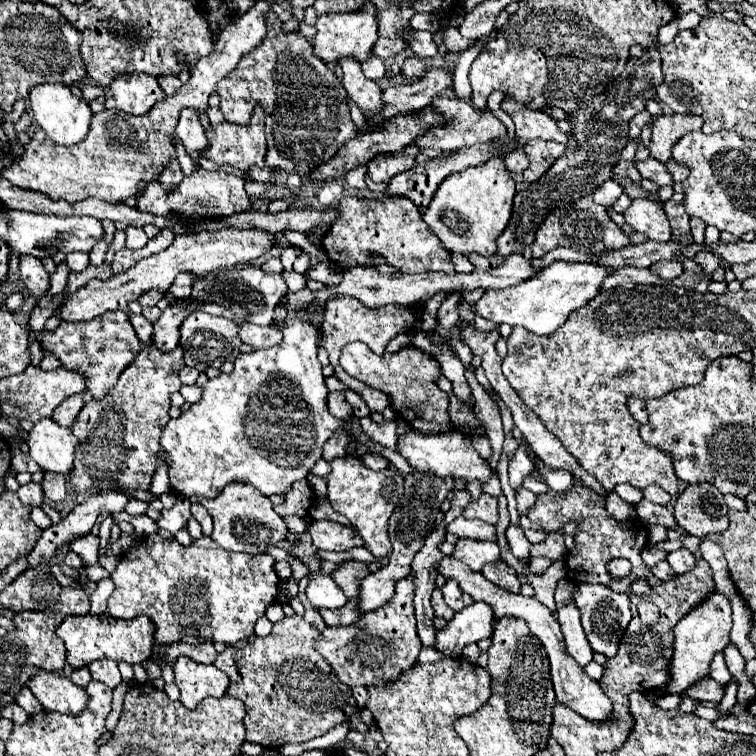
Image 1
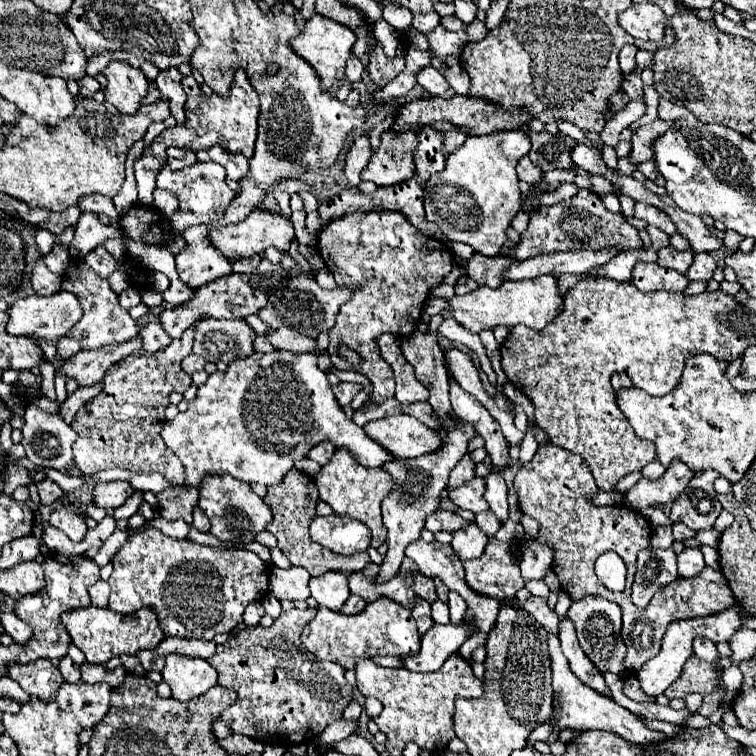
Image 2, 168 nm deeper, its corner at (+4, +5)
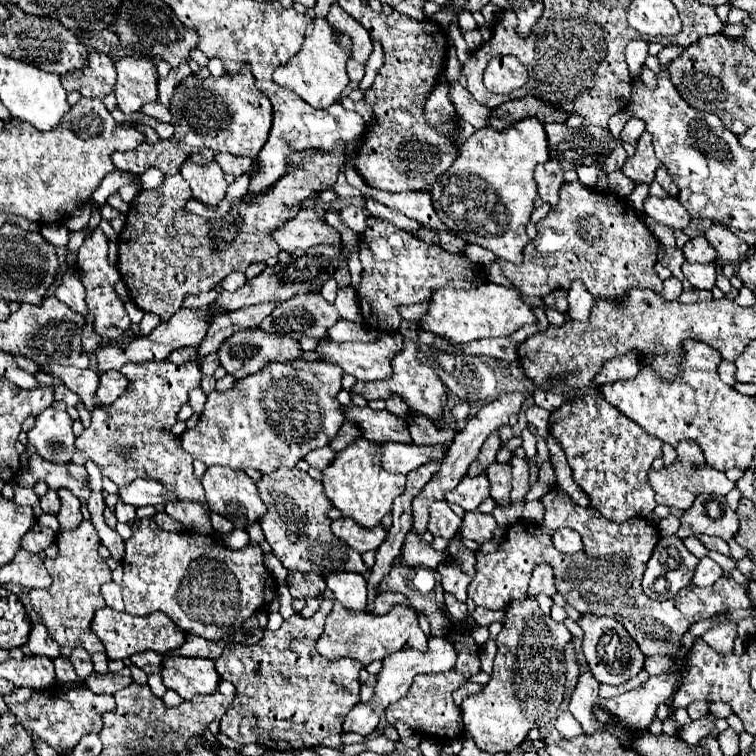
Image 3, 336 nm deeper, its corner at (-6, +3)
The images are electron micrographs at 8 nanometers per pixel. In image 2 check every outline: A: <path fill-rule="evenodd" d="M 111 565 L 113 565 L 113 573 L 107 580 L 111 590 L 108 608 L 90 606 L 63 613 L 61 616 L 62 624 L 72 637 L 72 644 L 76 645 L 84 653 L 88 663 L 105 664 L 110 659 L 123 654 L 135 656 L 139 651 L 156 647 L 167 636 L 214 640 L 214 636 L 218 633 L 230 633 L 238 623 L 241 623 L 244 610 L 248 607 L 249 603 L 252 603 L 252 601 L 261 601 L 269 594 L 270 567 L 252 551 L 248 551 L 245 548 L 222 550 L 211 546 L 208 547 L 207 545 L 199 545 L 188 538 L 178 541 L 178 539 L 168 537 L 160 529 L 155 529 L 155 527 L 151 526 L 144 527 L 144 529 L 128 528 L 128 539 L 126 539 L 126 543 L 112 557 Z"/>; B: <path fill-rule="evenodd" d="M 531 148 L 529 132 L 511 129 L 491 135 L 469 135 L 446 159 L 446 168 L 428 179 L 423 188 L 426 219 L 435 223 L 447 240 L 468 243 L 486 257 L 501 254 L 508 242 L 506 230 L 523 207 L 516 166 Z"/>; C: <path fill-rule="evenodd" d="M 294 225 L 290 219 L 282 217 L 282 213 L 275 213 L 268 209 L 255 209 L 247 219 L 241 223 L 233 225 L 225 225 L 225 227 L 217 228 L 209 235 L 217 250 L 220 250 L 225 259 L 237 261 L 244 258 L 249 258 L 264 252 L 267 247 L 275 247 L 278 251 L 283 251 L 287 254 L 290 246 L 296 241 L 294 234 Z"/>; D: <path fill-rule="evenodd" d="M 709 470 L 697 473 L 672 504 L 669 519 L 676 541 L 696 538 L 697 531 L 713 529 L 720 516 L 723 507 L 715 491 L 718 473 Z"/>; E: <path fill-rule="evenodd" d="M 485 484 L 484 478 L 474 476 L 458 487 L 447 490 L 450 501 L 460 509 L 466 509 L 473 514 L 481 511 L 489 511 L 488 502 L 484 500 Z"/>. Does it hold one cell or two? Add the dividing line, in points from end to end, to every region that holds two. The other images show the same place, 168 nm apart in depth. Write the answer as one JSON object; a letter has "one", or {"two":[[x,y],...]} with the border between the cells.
{"A":{"two":[[108,608],[123,614],[138,608],[149,608],[155,614],[159,628],[167,635]]},"B":"one","C":"one","D":{"two":[[671,524],[681,521],[696,531]]},"E":"one"}

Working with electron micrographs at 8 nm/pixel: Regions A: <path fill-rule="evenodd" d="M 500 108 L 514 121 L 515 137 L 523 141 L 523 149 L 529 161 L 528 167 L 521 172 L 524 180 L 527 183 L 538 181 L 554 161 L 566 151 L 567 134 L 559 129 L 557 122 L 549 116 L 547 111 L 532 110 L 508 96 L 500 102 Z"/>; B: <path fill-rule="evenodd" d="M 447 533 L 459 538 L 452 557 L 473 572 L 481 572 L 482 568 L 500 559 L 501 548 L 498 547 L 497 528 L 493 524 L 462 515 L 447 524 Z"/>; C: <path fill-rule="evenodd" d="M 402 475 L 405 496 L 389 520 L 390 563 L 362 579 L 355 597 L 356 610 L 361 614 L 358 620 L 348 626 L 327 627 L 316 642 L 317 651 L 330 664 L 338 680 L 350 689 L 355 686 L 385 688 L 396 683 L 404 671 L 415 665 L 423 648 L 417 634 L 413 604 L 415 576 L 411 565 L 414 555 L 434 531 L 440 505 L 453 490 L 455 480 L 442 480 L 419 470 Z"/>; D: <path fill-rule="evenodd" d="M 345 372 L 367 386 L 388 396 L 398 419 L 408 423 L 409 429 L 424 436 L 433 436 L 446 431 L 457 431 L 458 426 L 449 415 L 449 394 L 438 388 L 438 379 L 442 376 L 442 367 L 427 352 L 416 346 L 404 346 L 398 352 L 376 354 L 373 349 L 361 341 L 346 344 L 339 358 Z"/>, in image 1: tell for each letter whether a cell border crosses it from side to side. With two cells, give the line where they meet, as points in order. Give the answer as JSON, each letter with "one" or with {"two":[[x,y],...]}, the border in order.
{"A":{"two":[[523,143],[527,139],[541,138],[560,141],[565,145]]},"B":{"two":[[459,539],[462,537],[496,542]]},"C":{"two":[[412,573],[395,585],[394,594],[382,606],[361,615]]},"D":"one"}

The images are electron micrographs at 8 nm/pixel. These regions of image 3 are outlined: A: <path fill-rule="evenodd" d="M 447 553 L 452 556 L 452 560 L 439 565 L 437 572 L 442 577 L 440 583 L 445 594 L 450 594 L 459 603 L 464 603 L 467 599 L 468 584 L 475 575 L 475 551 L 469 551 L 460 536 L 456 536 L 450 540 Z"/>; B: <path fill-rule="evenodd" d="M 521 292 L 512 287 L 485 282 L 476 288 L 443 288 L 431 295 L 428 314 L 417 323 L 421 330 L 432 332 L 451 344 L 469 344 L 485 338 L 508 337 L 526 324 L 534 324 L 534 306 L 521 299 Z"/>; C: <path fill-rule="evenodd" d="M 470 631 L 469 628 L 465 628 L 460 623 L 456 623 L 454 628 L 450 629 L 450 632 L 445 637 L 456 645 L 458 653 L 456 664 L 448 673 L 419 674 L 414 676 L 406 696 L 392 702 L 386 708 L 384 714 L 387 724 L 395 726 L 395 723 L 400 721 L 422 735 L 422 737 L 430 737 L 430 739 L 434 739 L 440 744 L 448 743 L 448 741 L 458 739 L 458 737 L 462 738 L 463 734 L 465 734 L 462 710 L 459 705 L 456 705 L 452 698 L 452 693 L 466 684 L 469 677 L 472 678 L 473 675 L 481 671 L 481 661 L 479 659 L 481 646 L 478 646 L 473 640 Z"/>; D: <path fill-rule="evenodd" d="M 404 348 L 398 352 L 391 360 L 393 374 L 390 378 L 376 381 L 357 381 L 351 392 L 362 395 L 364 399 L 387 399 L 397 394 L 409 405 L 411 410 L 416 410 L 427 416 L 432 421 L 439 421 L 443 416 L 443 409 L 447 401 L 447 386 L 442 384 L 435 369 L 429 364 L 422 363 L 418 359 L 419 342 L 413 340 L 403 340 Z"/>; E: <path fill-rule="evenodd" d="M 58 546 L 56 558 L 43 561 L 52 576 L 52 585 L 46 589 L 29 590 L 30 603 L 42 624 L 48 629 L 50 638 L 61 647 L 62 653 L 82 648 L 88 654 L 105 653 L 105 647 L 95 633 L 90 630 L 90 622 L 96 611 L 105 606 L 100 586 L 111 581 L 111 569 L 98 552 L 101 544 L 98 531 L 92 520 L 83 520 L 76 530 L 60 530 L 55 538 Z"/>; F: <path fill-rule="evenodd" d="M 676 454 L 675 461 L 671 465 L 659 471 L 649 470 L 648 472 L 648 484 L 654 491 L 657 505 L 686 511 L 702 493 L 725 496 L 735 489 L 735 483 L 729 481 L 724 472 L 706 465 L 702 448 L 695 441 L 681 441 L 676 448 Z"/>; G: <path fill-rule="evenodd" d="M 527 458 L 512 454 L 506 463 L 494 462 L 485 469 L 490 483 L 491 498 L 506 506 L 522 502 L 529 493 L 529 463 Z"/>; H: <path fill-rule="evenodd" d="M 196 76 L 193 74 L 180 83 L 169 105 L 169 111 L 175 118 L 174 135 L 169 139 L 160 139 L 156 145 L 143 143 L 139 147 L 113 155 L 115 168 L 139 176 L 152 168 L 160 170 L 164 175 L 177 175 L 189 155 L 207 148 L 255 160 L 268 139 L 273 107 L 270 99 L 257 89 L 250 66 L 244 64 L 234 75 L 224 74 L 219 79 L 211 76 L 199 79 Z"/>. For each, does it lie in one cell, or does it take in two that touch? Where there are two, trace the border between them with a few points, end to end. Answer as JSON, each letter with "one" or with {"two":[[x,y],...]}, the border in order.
{"A":"one","B":"one","C":"one","D":"one","E":"one","F":"one","G":{"two":[[507,461],[510,468],[509,497],[511,502]]},"H":"one"}

